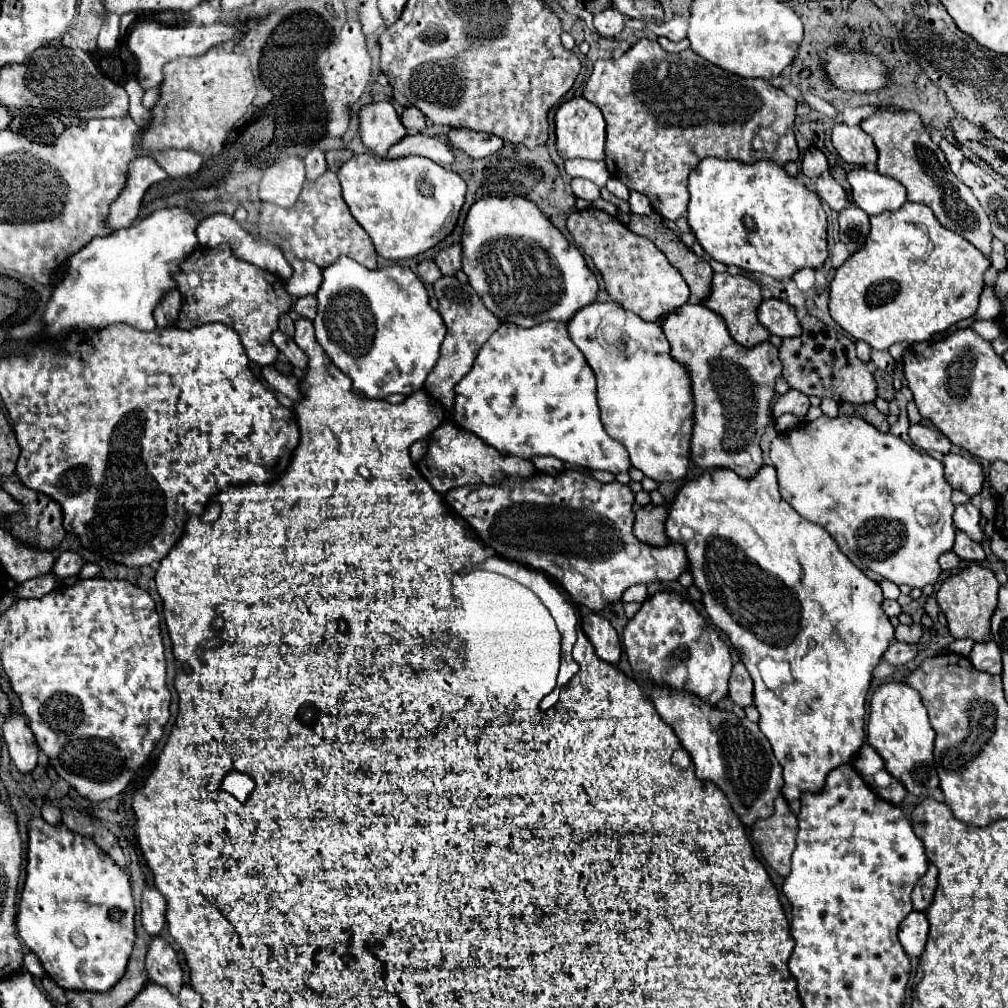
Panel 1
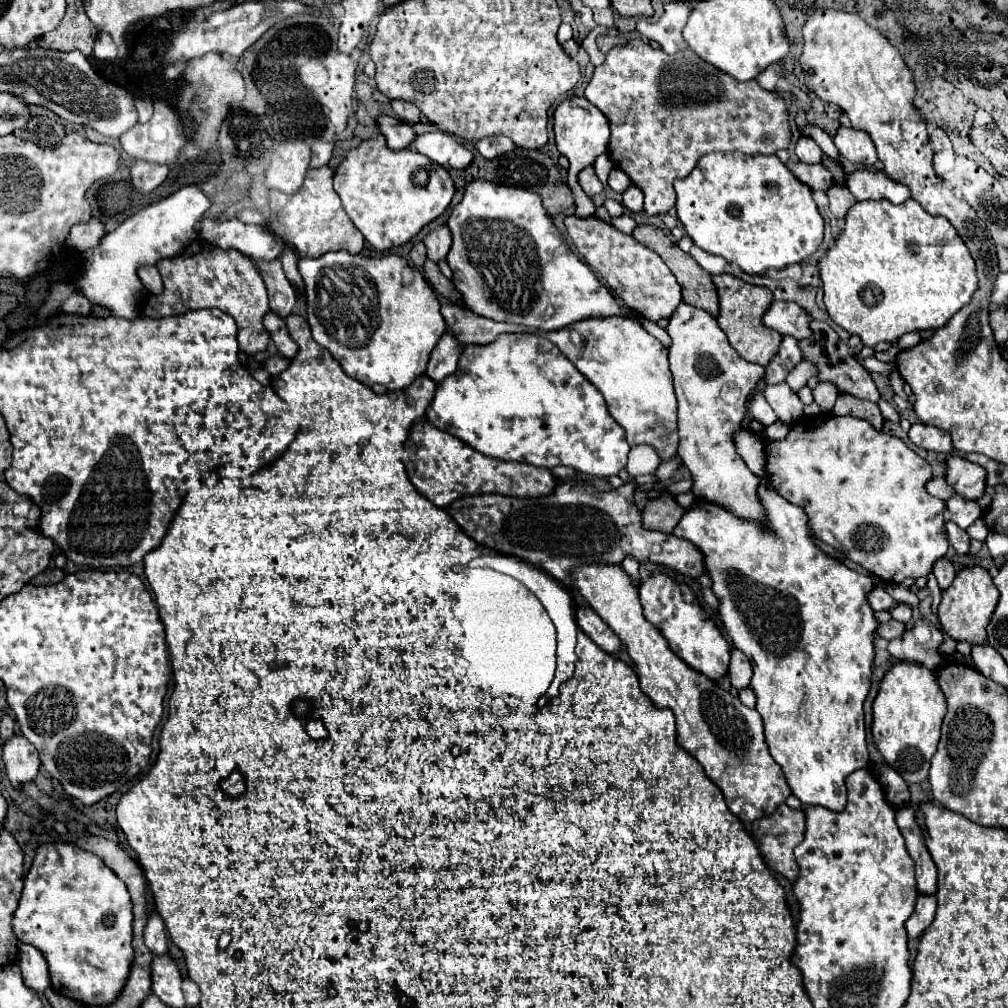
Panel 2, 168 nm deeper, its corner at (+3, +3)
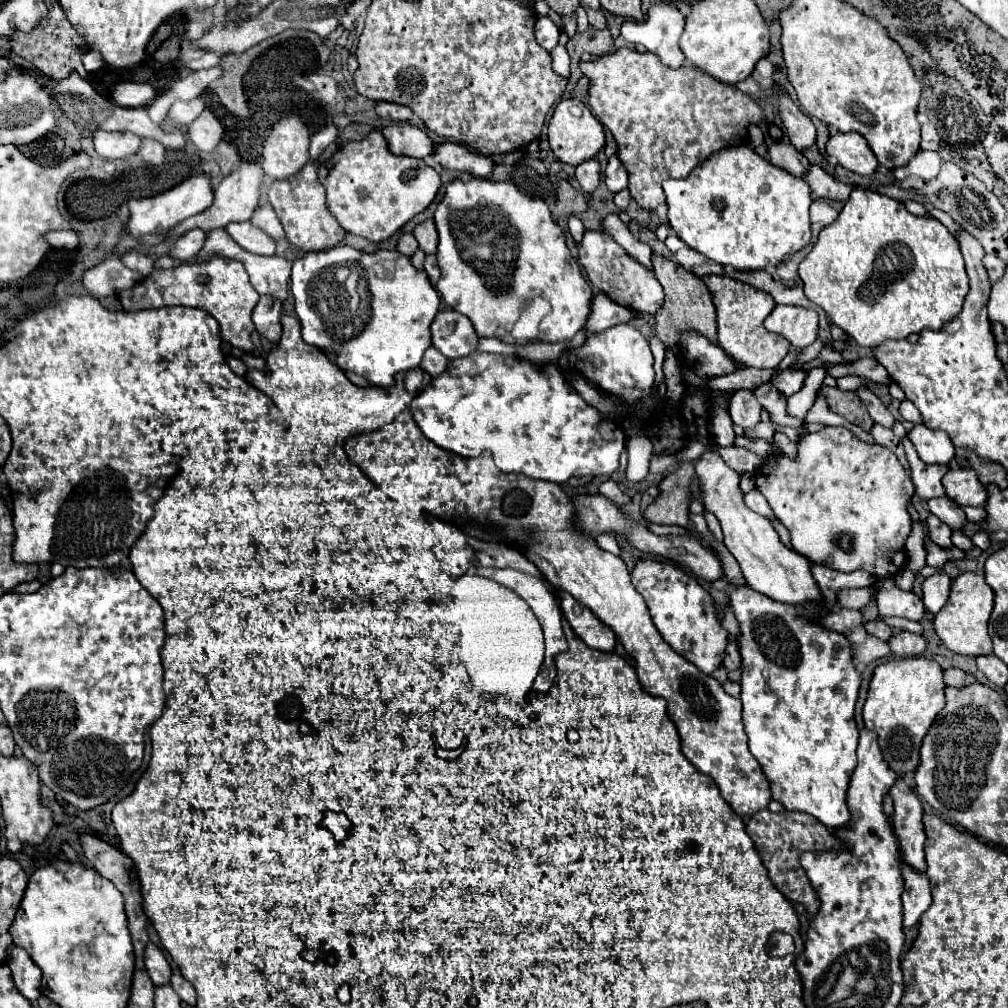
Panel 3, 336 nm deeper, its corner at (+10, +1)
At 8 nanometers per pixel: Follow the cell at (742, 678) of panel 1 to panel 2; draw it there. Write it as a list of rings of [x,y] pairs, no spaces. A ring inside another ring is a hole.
[[[733,648],[733,652],[731,652],[731,664],[729,664],[731,684],[733,684],[737,690],[747,688],[749,682],[751,682],[751,676],[753,676],[753,672],[751,672],[751,662],[749,662],[749,658],[747,658],[743,652],[739,652],[737,648]]]

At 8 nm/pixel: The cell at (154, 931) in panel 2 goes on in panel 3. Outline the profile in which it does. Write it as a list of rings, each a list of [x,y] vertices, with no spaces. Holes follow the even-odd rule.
[[[148,942],[148,946],[146,946],[144,964],[146,964],[146,970],[148,970],[154,984],[168,984],[170,982],[170,974],[172,974],[170,966],[168,966],[162,950],[152,942]]]

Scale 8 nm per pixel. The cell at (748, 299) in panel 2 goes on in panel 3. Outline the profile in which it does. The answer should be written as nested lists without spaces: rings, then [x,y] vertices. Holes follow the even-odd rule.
[[[704,276],[702,278],[712,294],[716,316],[718,316],[718,344],[726,350],[728,356],[732,356],[742,366],[752,368],[776,368],[780,360],[790,352],[790,342],[786,338],[768,332],[762,322],[764,318],[774,310],[776,302],[774,298],[758,290],[754,286],[748,286],[744,282],[732,280],[728,276]]]

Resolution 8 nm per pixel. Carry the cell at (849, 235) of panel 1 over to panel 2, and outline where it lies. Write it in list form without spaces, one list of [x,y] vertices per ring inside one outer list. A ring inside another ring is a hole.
[[[833,184],[827,190],[827,198],[829,198],[829,208],[837,218],[845,218],[847,210],[853,206],[853,194],[843,186],[843,184]]]

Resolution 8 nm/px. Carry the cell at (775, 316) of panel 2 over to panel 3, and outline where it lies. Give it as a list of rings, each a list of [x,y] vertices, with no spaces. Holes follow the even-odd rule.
[[[776,306],[764,320],[764,328],[784,336],[792,348],[806,348],[816,340],[818,314],[800,306]]]

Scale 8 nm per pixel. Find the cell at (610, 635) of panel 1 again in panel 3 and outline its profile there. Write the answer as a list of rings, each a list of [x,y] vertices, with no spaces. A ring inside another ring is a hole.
[[[560,592],[560,608],[570,622],[574,634],[584,640],[590,648],[602,650],[602,652],[612,652],[616,644],[614,632],[604,626],[586,606],[582,606],[578,600],[574,600],[570,594]]]

